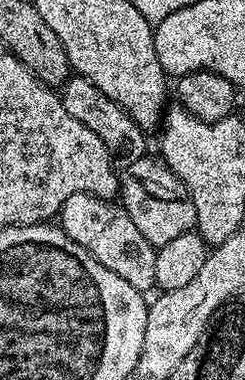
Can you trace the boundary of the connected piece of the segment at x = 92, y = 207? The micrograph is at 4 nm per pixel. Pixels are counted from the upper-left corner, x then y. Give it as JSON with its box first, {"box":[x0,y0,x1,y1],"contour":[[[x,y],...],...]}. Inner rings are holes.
{"box":[59,194,157,292],"contour":[[[76,194],[67,196],[59,211],[61,231],[75,244],[87,248],[103,268],[111,268],[115,276],[123,276],[131,288],[149,292],[157,286],[155,280],[155,256],[157,247],[153,246],[135,228],[135,220],[125,211],[124,206],[108,198],[96,198],[93,194]],[[61,218],[61,219],[60,219]]]}

